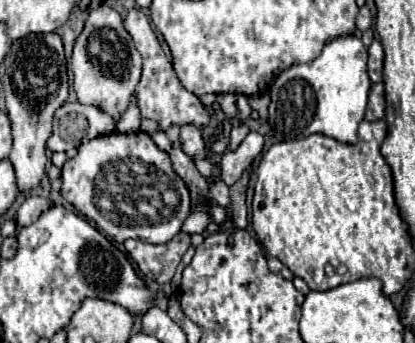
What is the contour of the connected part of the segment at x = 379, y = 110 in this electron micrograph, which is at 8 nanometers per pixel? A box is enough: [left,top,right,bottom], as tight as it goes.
[366,84,384,122]

